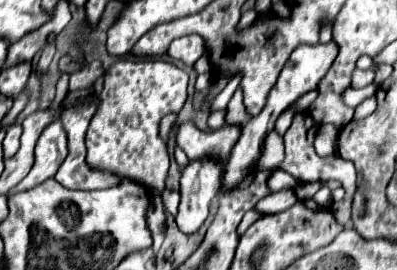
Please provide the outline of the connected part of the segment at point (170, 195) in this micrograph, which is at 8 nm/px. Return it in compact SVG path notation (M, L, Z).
M164 189L164 191L162 191L162 201L164 201L164 207L166 207L172 215L176 215L176 211L178 211L178 201L180 201L178 191Z

